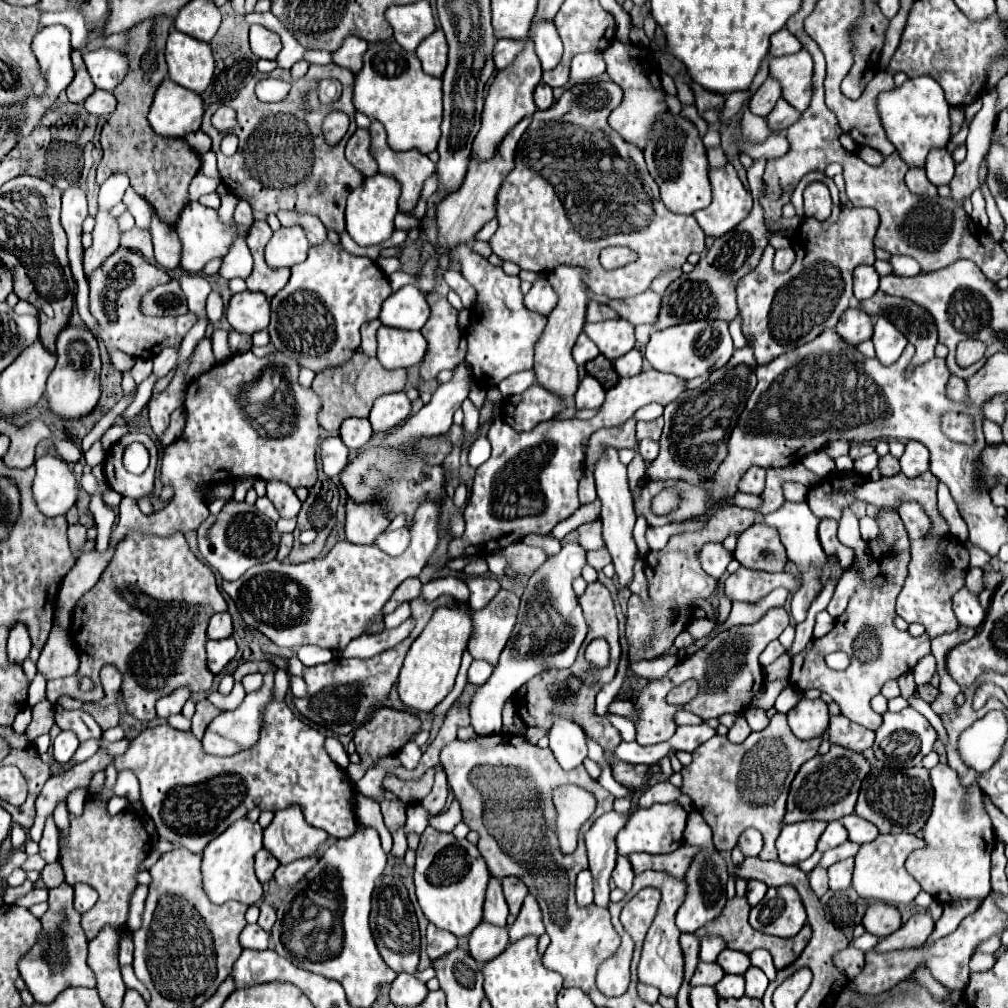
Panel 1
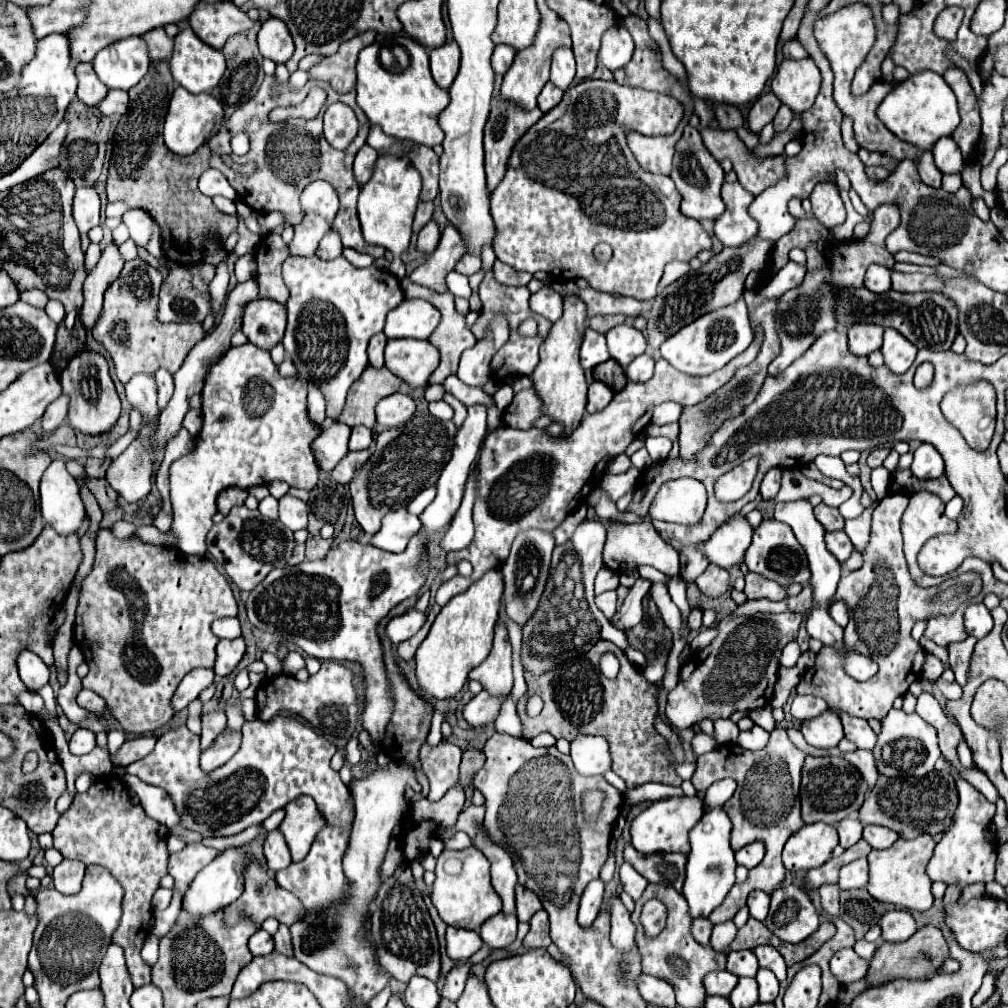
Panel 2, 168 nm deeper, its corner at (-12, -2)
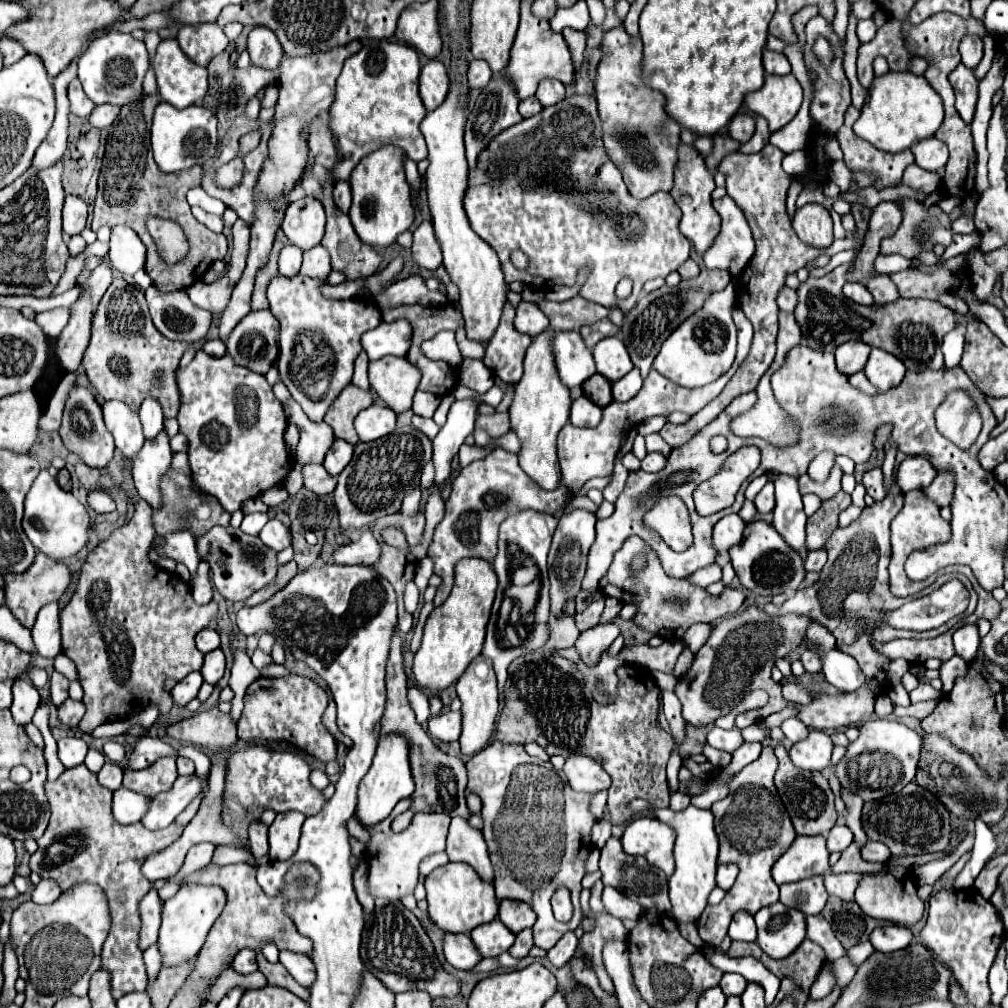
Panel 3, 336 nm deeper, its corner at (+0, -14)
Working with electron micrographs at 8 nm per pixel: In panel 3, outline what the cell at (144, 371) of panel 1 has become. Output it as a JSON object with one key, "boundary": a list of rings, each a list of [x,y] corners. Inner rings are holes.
{"boundary":[[[105,401],[101,409],[105,425],[115,437],[115,447],[125,457],[135,457],[145,443],[139,417],[123,401]]]}

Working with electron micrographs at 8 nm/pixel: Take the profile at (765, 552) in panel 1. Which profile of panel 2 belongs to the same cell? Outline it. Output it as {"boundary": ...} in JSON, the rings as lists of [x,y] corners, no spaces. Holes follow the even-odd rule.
{"boundary":[[[767,519],[755,529],[751,547],[747,549],[747,555],[745,555],[745,563],[747,563],[749,571],[759,573],[767,579],[773,579],[779,585],[791,585],[791,583],[801,583],[803,585],[803,583],[807,583],[807,579],[811,575],[807,571],[805,551],[799,545],[799,541],[795,539],[791,527],[787,527],[785,523],[779,523],[775,519]]]}

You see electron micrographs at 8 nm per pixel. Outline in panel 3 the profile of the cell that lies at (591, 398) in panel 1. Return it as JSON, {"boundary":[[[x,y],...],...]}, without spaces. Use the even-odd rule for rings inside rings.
{"boundary":[[[579,397],[571,405],[571,423],[575,427],[595,427],[603,417],[603,411],[589,399],[589,397]]]}

